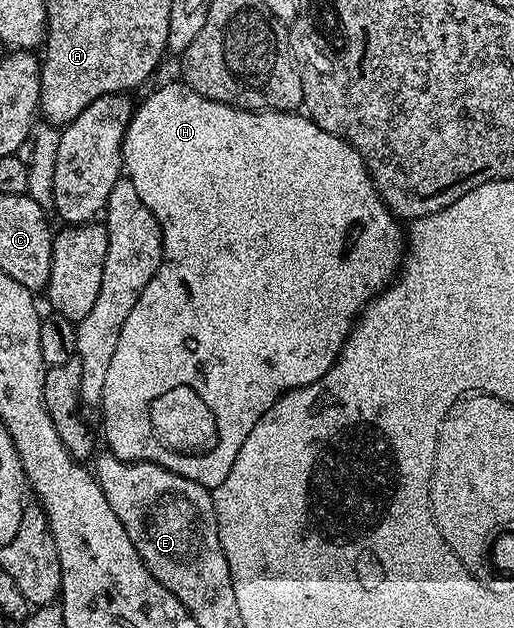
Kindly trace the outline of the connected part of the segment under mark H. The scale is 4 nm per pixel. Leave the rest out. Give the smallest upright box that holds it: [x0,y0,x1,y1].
[99,82,407,490]

